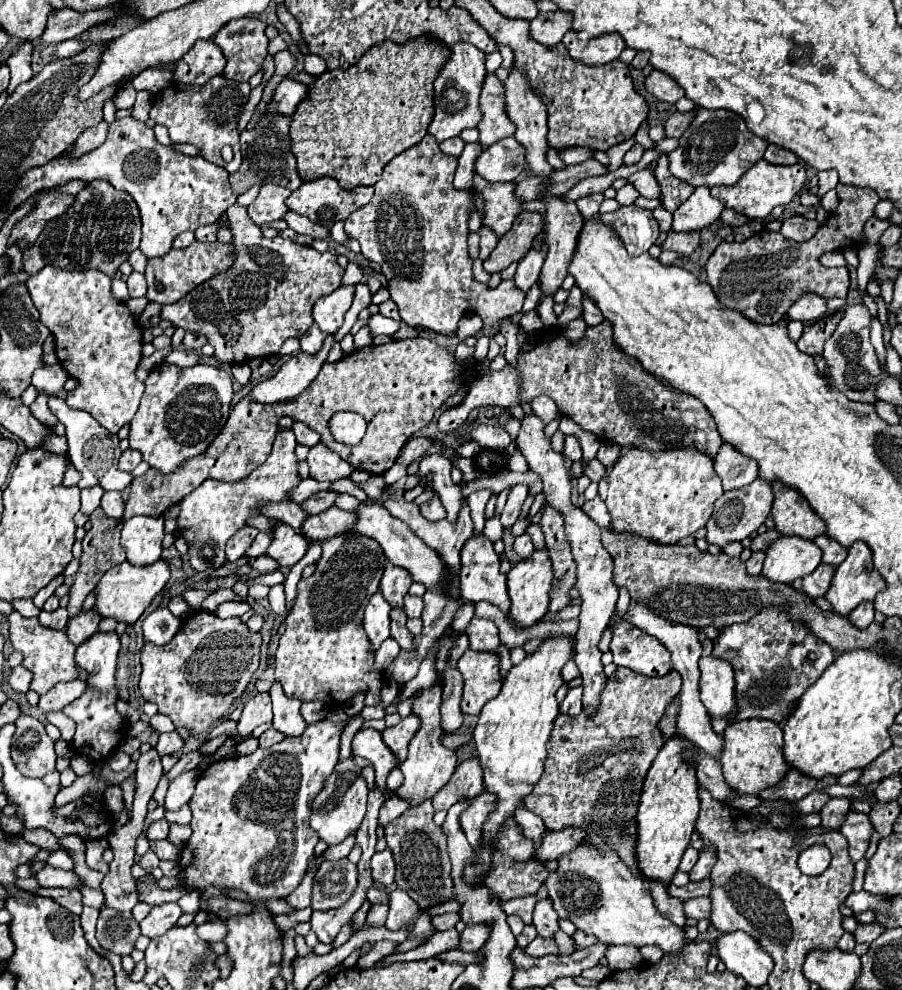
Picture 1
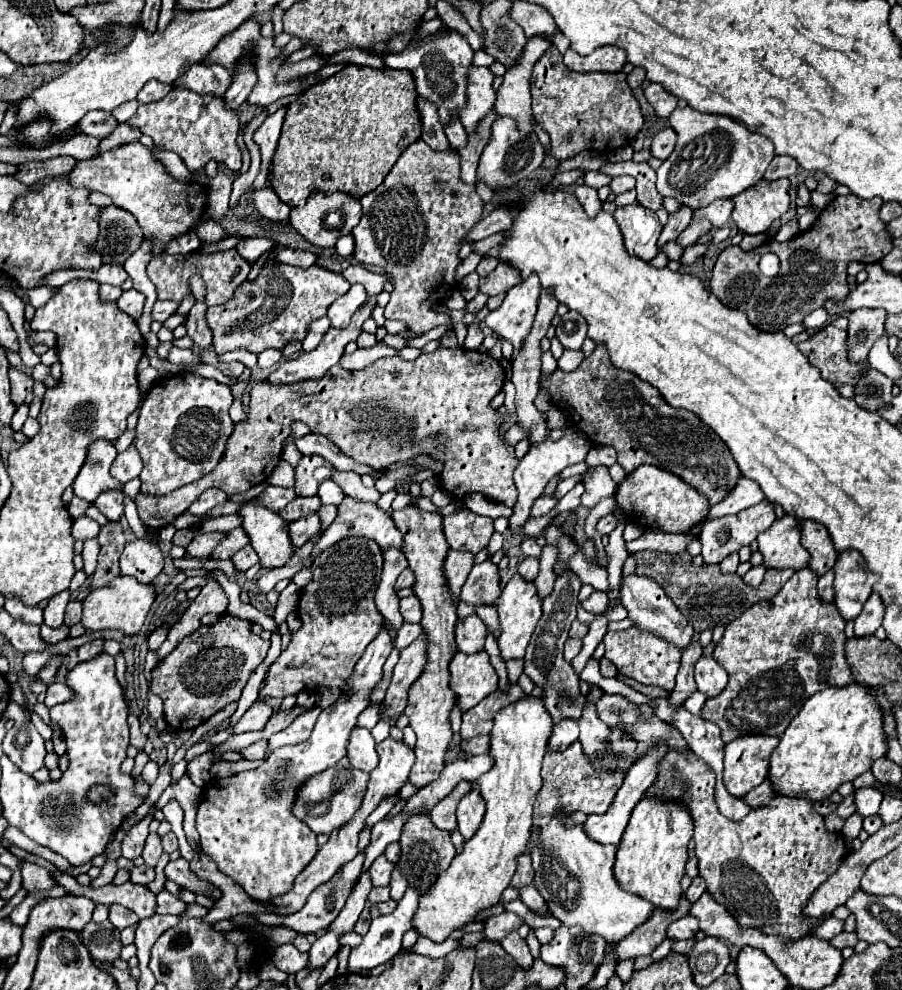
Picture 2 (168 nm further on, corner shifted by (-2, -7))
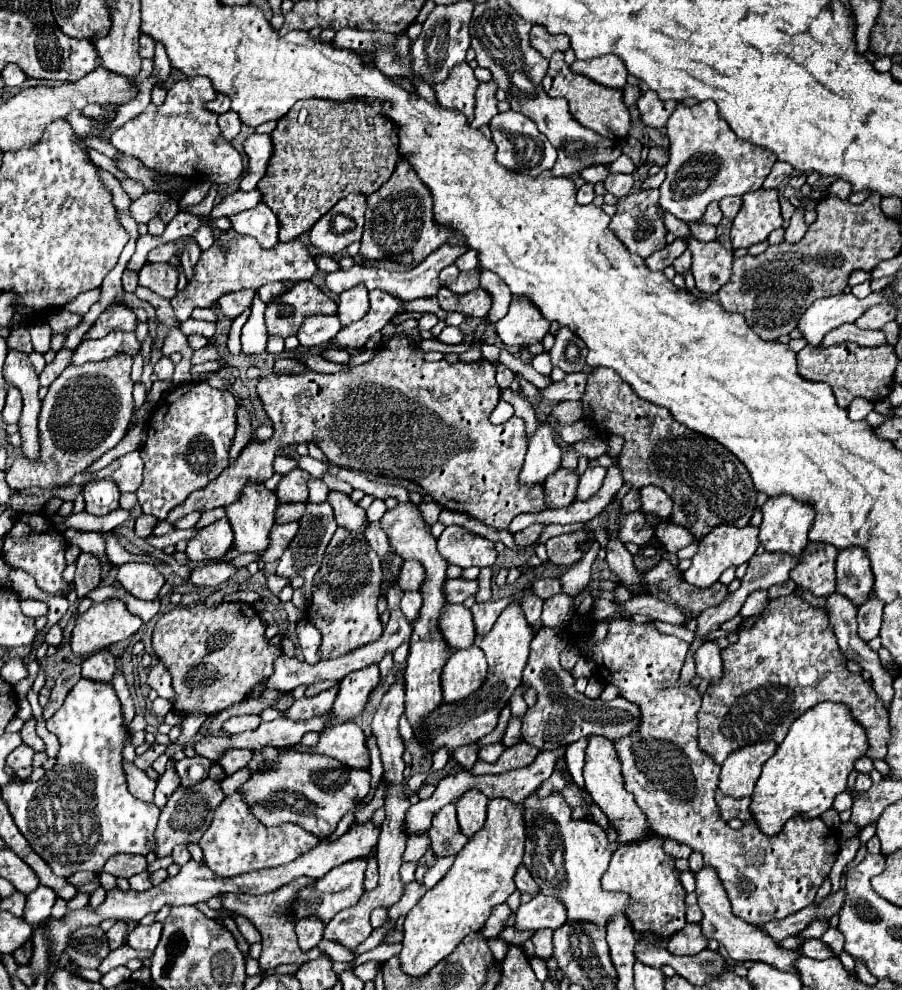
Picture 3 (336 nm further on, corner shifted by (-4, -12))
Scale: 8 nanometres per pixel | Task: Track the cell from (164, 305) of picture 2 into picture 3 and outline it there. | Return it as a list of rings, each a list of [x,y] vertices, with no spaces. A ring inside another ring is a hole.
[[[233,228],[225,230],[219,240],[201,252],[199,262],[193,268],[193,278],[187,280],[185,290],[177,292],[171,298],[171,306],[175,310],[175,316],[179,322],[185,322],[191,318],[193,308],[211,308],[219,302],[221,296],[227,292],[237,292],[237,290],[259,290],[263,284],[269,282],[299,282],[299,280],[309,280],[317,272],[315,256],[309,254],[307,246],[298,238],[289,242],[278,241],[273,248],[261,248],[259,242],[253,236],[241,236]]]

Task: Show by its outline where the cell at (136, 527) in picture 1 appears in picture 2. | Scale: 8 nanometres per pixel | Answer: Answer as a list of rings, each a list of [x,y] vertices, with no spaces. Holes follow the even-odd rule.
[[[149,531],[145,537],[129,541],[121,555],[121,575],[131,575],[141,583],[151,583],[163,569],[159,533]]]

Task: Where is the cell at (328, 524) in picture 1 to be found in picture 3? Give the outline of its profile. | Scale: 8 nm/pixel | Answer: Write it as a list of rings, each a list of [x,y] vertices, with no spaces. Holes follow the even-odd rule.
[[[297,522],[291,524],[275,524],[275,528],[271,528],[271,546],[267,546],[267,552],[263,552],[263,556],[259,556],[263,562],[275,562],[281,558],[281,554],[285,552],[285,548],[289,546],[289,542],[295,538],[299,530]]]

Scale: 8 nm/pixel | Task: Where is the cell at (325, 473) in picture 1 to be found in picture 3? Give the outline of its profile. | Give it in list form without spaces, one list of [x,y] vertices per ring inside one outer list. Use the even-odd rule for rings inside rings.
[[[291,470],[289,474],[281,476],[281,482],[275,488],[279,502],[305,502],[307,500],[307,478],[305,470]]]

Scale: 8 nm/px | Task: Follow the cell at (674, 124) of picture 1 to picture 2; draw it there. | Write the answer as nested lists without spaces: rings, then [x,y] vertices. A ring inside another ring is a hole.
[[[667,127],[667,129],[661,129],[655,137],[653,137],[653,145],[651,145],[651,155],[653,157],[657,157],[657,159],[665,159],[671,151],[673,151],[673,147],[675,147],[675,141],[677,141],[677,133],[671,129],[671,127]]]

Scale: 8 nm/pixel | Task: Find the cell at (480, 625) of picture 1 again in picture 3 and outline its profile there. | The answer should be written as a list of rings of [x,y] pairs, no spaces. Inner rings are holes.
[[[449,604],[439,616],[439,630],[453,648],[469,648],[475,640],[475,624],[471,610],[463,604]]]

